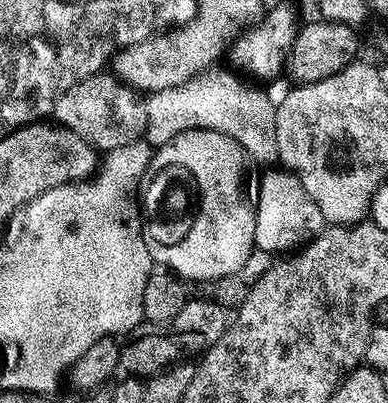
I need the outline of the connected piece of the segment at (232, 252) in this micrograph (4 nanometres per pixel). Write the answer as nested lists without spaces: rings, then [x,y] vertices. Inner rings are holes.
[[[189,130],[180,132],[168,144],[153,151],[152,161],[182,162],[190,166],[202,181],[202,218],[198,226],[190,230],[190,238],[182,246],[162,253],[163,267],[169,268],[183,280],[194,284],[211,282],[220,276],[228,276],[245,271],[250,253],[255,253],[256,202],[246,195],[246,161],[248,155],[238,141],[215,130]],[[191,278],[191,279],[190,279]]]

